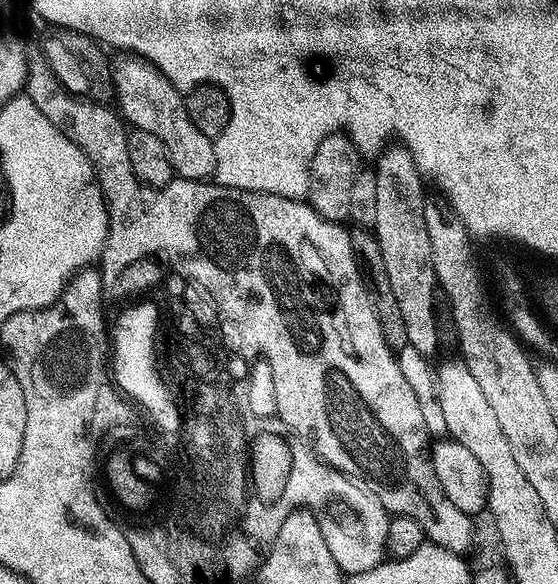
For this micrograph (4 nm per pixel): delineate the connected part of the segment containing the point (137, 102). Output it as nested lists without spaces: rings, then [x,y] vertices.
[[[120,57],[120,60],[115,60],[112,69],[112,86],[115,102],[120,102],[119,114],[133,128],[152,133],[162,141],[172,170],[179,178],[208,181],[215,176],[215,142],[194,129],[184,108],[184,95],[153,63],[139,57]]]

